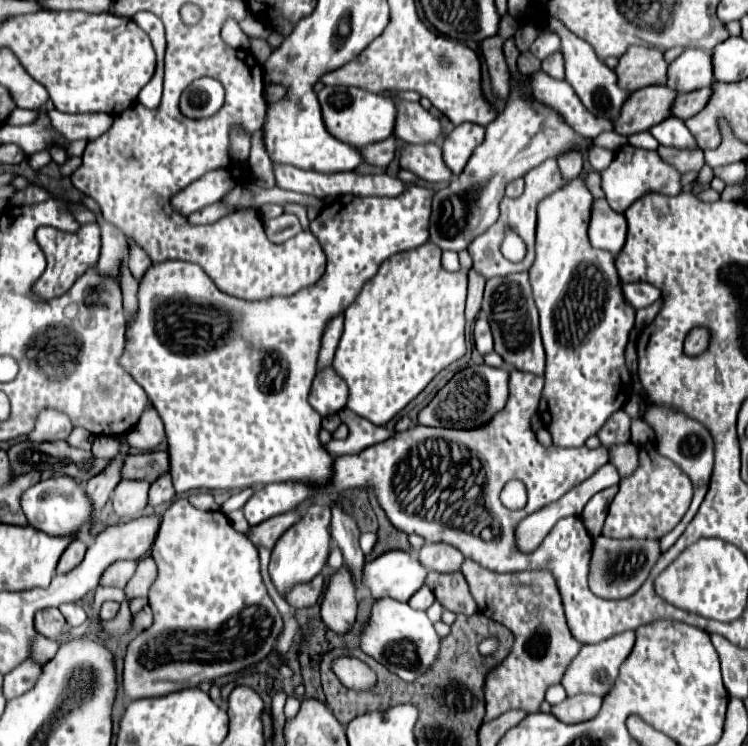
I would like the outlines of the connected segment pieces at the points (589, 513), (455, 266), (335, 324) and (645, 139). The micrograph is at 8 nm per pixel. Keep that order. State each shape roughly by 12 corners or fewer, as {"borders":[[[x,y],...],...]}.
{"borders":[[[617,485],[587,501],[581,521],[591,537],[601,535]],[[443,251],[443,267],[459,271],[459,257],[455,251]],[[343,315],[331,319],[323,333],[317,367],[331,365],[341,333]],[[635,133],[629,137],[633,147],[655,151],[657,139],[649,133]]]}

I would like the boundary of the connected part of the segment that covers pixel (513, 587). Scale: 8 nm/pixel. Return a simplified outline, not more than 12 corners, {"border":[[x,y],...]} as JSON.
{"border":[[461,573],[515,635],[485,679],[485,721],[539,711],[581,649],[553,575]]}

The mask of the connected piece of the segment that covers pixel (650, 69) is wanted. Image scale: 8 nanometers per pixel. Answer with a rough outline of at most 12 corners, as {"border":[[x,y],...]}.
{"border":[[629,47],[619,59],[617,85],[633,93],[665,85],[659,49]]}

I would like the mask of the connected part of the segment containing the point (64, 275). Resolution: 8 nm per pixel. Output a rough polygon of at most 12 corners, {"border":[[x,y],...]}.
{"border":[[97,223],[76,233],[39,227],[47,269],[33,291],[67,293],[101,245]]}

